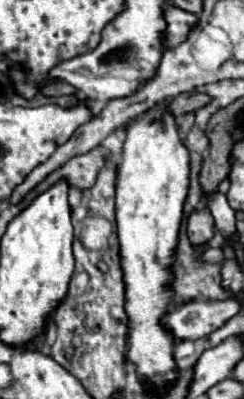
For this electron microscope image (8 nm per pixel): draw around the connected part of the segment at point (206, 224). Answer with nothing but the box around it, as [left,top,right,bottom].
[188,207,214,245]

